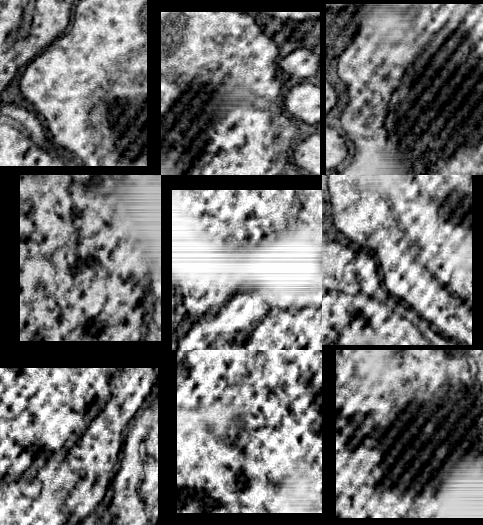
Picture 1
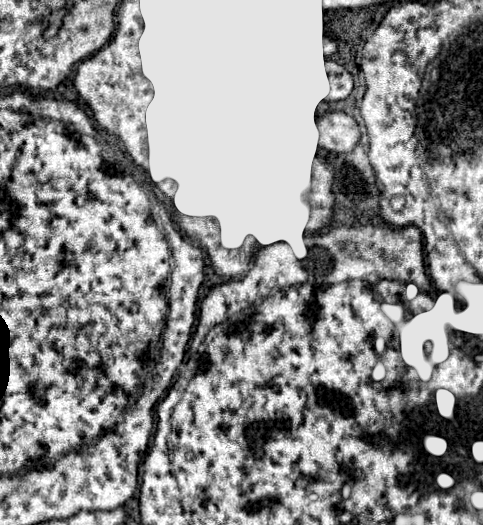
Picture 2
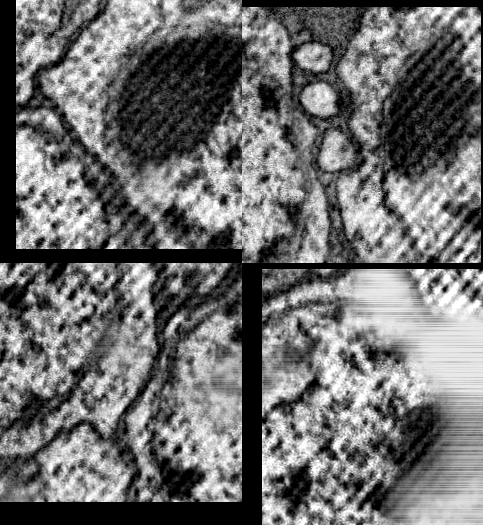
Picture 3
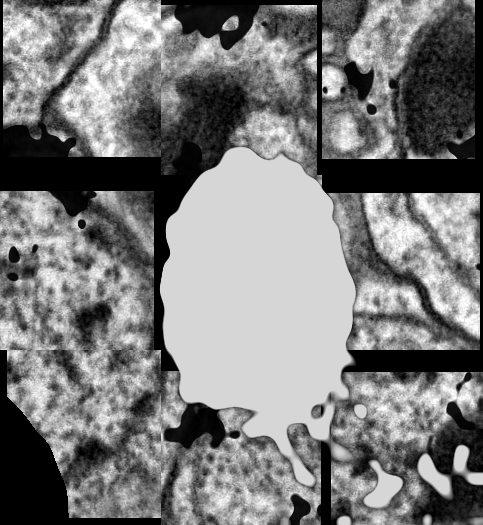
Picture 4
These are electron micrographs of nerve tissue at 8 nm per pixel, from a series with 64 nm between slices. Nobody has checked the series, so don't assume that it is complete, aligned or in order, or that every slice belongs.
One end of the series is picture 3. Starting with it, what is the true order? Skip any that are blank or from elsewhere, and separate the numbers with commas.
3, 4, 1, 2

